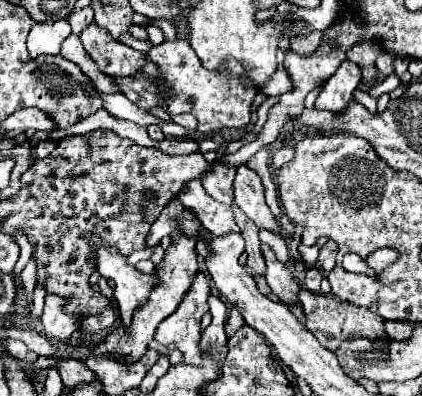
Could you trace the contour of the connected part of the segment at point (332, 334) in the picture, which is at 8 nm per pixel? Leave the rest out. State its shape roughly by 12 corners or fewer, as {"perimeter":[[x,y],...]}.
{"perimeter":[[334,295],[298,301],[306,327],[330,351],[358,337],[384,339],[384,319]]}

